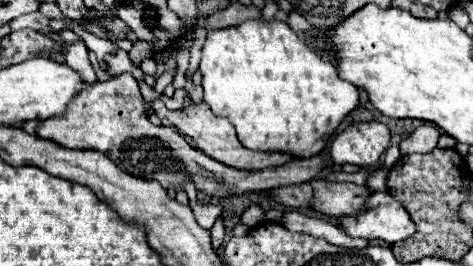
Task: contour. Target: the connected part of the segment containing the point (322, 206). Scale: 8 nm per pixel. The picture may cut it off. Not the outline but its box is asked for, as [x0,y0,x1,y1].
[310,180,370,218]

